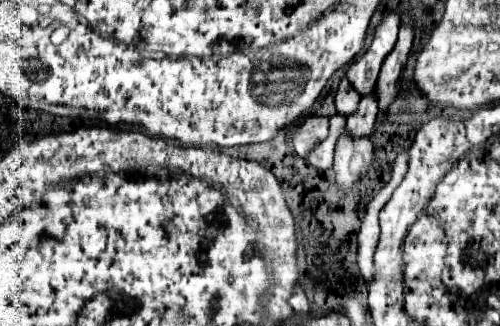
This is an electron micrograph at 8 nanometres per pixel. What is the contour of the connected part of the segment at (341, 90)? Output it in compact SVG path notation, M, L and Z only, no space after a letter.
M344 77L338 87L338 93L336 93L336 111L344 117L350 117L356 111L358 101L360 101L360 95L350 87L348 79Z

